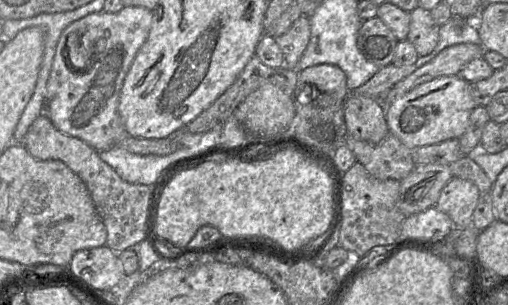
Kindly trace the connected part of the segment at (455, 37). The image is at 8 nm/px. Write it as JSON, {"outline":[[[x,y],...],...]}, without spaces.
{"outline":[[[452,16],[446,23],[440,26],[438,42],[434,50],[425,56],[419,56],[415,66],[422,67],[443,49],[460,43],[481,44],[479,33],[474,23],[475,17],[461,18]]]}

